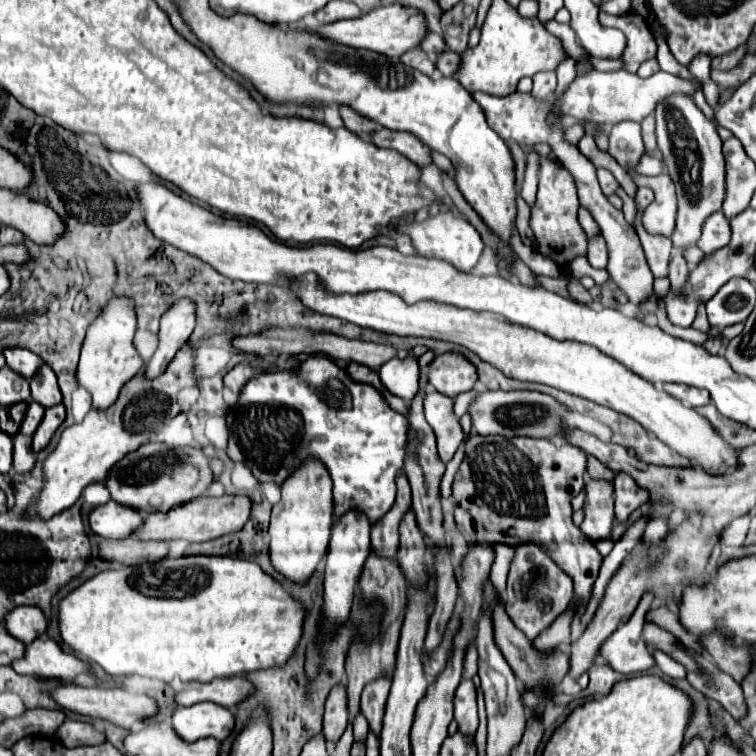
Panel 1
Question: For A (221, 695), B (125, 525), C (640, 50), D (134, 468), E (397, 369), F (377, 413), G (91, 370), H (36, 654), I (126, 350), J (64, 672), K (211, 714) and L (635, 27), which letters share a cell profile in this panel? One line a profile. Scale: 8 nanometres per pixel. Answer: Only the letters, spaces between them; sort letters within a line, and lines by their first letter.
A
B
C L
D
E
F
G I
H J
K

